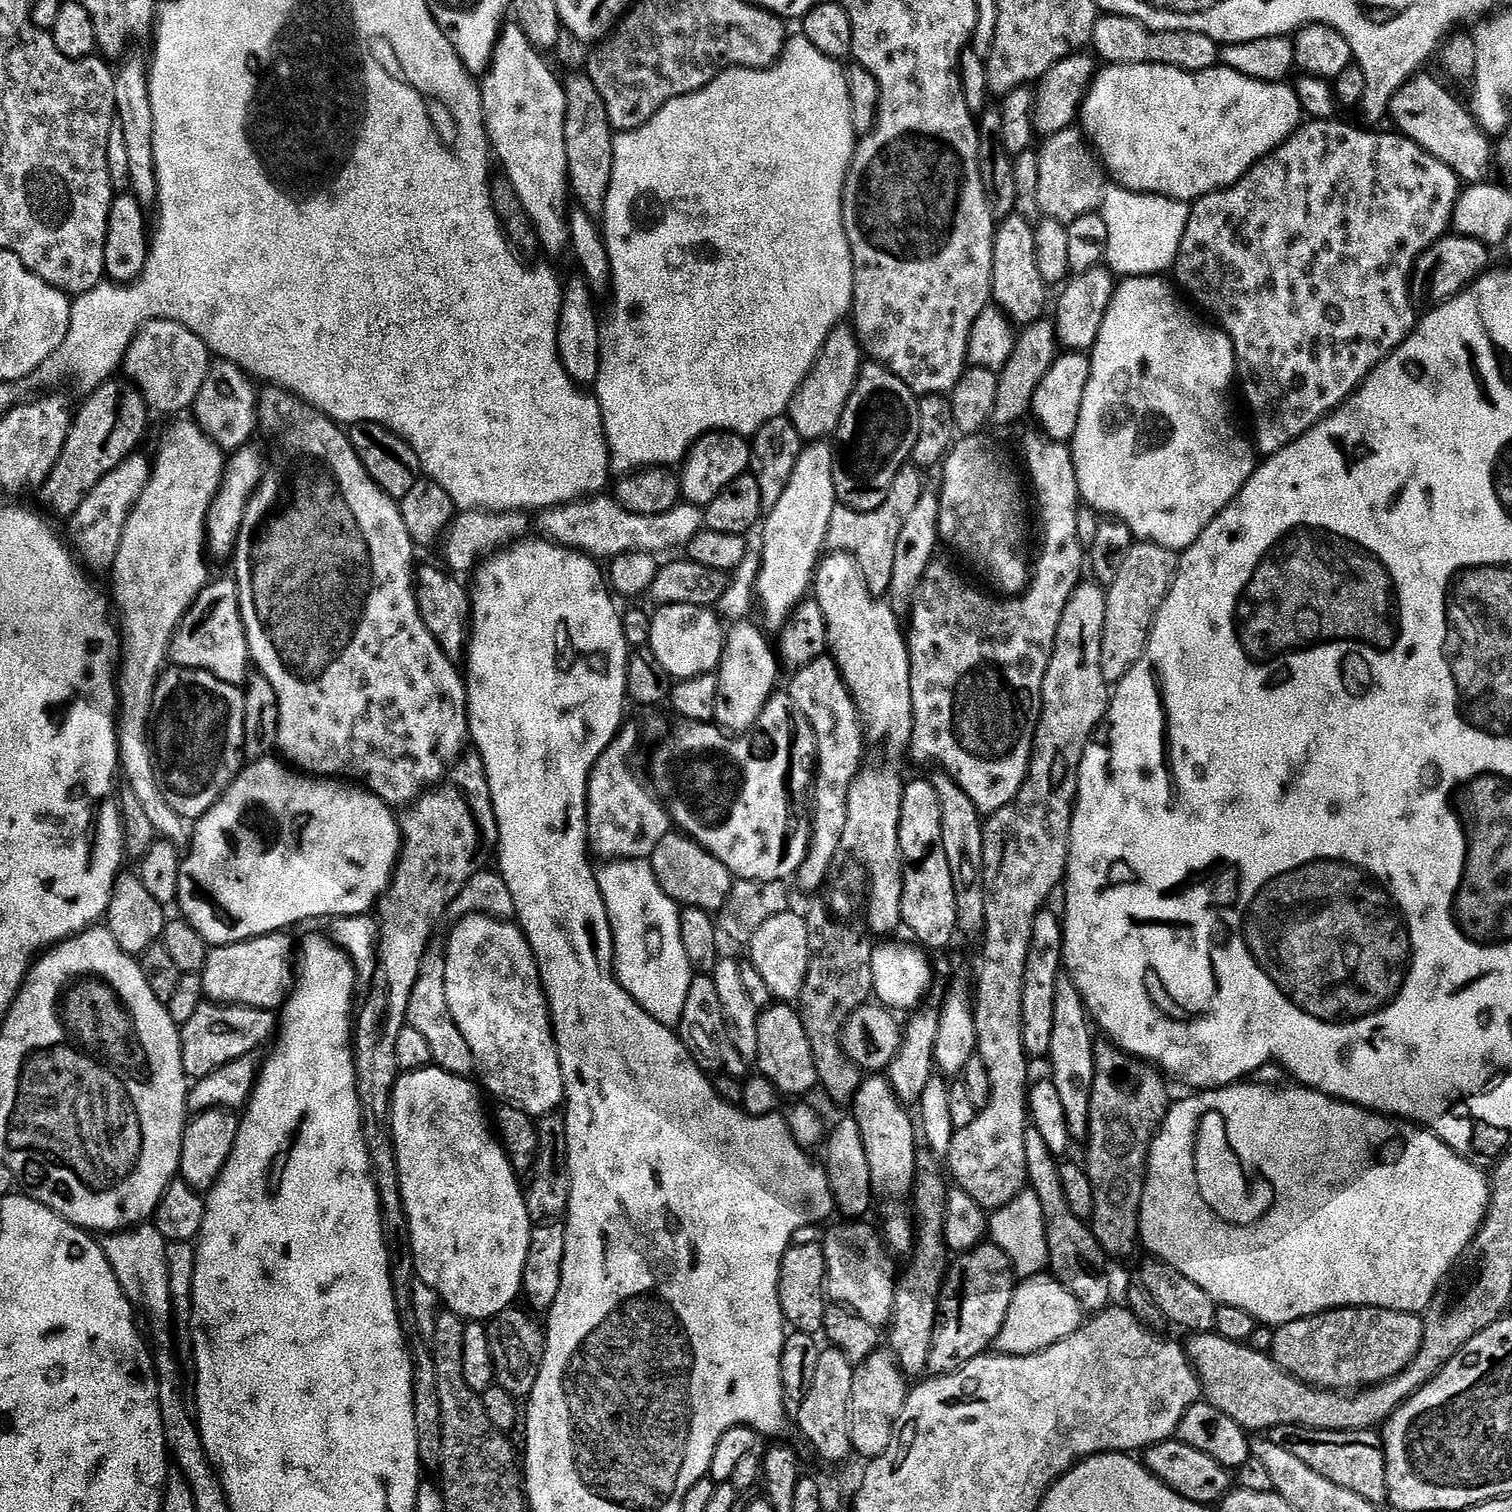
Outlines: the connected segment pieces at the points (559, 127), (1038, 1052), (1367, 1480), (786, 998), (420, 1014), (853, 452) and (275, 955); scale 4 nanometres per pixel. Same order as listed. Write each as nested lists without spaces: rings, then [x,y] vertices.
[[[514,22],[505,23],[500,30],[496,49],[492,55],[492,64],[482,77],[480,97],[484,107],[484,126],[488,129],[491,151],[500,159],[508,181],[518,190],[518,198],[522,198],[522,206],[526,206],[526,214],[536,227],[540,239],[540,248],[556,256],[569,247],[568,213],[570,205],[570,189],[568,187],[568,159],[566,158],[566,94],[561,77],[555,76],[548,69],[541,53],[526,38],[520,27]]]
[[[1041,910],[1034,918],[1034,930],[1030,930],[1030,954],[1026,954],[1026,978],[1022,978],[1022,1046],[1030,1058],[1048,1056],[1050,1042],[1054,1038],[1054,998],[1056,984],[1062,978],[1064,968],[1064,925],[1061,917],[1049,910]]]
[[[1278,1426],[1271,1429],[1270,1439],[1274,1442],[1274,1446],[1282,1446],[1282,1450],[1286,1450],[1286,1454],[1294,1454],[1294,1458],[1306,1462],[1306,1466],[1310,1466],[1310,1470],[1322,1474],[1322,1478],[1326,1478],[1346,1490],[1354,1490],[1354,1494],[1366,1498],[1369,1504],[1380,1506],[1387,1501],[1386,1454],[1384,1453],[1384,1442],[1379,1431],[1335,1432],[1334,1430],[1322,1430],[1321,1428]]]
[[[789,910],[774,914],[767,922],[762,922],[758,934],[754,934],[750,945],[750,962],[762,974],[762,979],[770,994],[780,1002],[799,1001],[802,986],[806,982],[806,970],[810,966],[810,934],[806,934],[806,922],[798,911]]]
[[[430,950],[422,958],[422,966],[418,970],[418,982],[414,982],[414,990],[410,994],[406,1024],[424,1039],[424,1044],[432,1055],[431,1063],[435,1067],[444,1068],[455,1076],[471,1077],[476,1072],[474,1054],[470,1054],[470,1046],[466,1046],[466,1038],[462,1038],[462,1030],[458,1030],[450,1014],[450,1006],[446,1002],[443,951]]]
[[[868,362],[861,367],[860,377],[856,379],[854,390],[846,402],[846,410],[842,414],[842,422],[834,433],[834,490],[837,501],[845,508],[853,508],[859,512],[878,510],[882,502],[886,502],[890,486],[904,465],[912,459],[914,441],[918,438],[918,406],[917,393],[912,391],[902,378],[898,378],[889,368],[875,362]]]
[[[272,932],[268,936],[255,936],[252,940],[243,940],[237,944],[213,947],[206,958],[202,975],[204,994],[209,1001],[279,1009],[286,999],[286,990],[294,984],[292,940],[284,932]]]

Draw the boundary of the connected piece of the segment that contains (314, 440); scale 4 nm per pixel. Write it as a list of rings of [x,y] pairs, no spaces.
[[[268,386],[258,396],[258,424],[263,431],[265,428],[270,435],[276,436],[276,453],[270,456],[271,463],[267,465],[260,485],[249,497],[244,511],[234,549],[234,579],[240,591],[240,613],[252,663],[259,675],[269,680],[277,695],[280,711],[279,755],[301,773],[316,778],[343,778],[348,782],[359,782],[367,791],[382,797],[389,806],[407,806],[435,788],[448,775],[452,765],[465,751],[464,743],[467,745],[470,740],[465,677],[461,669],[460,672],[456,669],[459,667],[454,661],[440,649],[434,634],[426,630],[426,622],[422,622],[422,614],[418,610],[412,564],[413,538],[406,530],[399,503],[387,496],[370,478],[366,466],[362,466],[354,446],[348,441],[347,431],[336,421],[316,411],[311,404],[305,404],[288,389]]]

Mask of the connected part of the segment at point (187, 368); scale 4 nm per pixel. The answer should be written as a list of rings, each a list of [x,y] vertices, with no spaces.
[[[149,320],[143,324],[132,340],[122,365],[127,379],[139,388],[147,401],[149,409],[156,412],[180,412],[183,408],[191,409],[198,398],[198,390],[202,390],[202,382],[206,382],[206,374],[210,367],[210,353],[204,340],[198,338],[186,326],[173,320]]]

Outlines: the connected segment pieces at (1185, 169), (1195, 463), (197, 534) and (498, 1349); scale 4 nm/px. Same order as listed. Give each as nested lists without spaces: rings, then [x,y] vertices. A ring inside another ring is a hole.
[[[1110,64],[1096,72],[1087,87],[1079,109],[1079,119],[1093,149],[1098,153],[1109,177],[1117,185],[1128,188],[1131,192],[1146,192],[1149,195],[1170,196],[1172,200],[1195,202],[1219,188],[1229,188],[1240,179],[1263,157],[1271,154],[1283,140],[1287,140],[1302,123],[1302,109],[1296,97],[1295,87],[1284,82],[1267,84],[1265,80],[1255,80],[1246,74],[1238,74],[1232,68],[1217,66],[1201,72],[1184,72],[1181,68],[1171,68],[1161,64]]]
[[[1130,276],[1117,283],[1116,293],[1112,296],[1110,306],[1106,310],[1106,318],[1102,322],[1102,330],[1098,334],[1096,344],[1090,350],[1092,362],[1090,382],[1086,382],[1086,394],[1082,394],[1082,410],[1078,414],[1078,426],[1076,433],[1072,435],[1070,447],[1080,498],[1087,507],[1089,504],[1094,511],[1105,512],[1103,514],[1105,517],[1115,518],[1130,526],[1137,541],[1183,550],[1190,547],[1206,530],[1210,521],[1236,499],[1245,482],[1256,471],[1258,456],[1254,451],[1253,441],[1236,429],[1236,420],[1232,417],[1232,380],[1234,384],[1238,373],[1234,346],[1230,338],[1224,333],[1223,328],[1195,320],[1188,313],[1187,306],[1176,297],[1177,289],[1169,284],[1160,276]]]
[[[189,422],[181,426],[177,432],[172,432],[168,436],[168,441],[160,448],[160,453],[157,454],[156,460],[151,461],[152,473],[146,482],[146,490],[142,490],[142,494],[138,498],[138,502],[132,507],[132,512],[128,515],[128,521],[124,527],[122,534],[122,542],[120,548],[116,551],[116,559],[111,565],[112,576],[116,579],[116,600],[114,596],[114,604],[118,609],[118,624],[122,629],[122,663],[118,669],[118,723],[116,726],[116,736],[120,739],[120,766],[122,776],[126,779],[126,786],[130,790],[134,790],[135,796],[138,798],[138,803],[142,805],[142,811],[146,813],[146,818],[150,818],[150,826],[154,826],[157,837],[163,838],[175,844],[177,848],[184,850],[192,842],[192,834],[190,831],[189,821],[177,814],[174,806],[170,806],[170,802],[166,802],[164,792],[160,788],[160,784],[156,780],[156,761],[152,750],[152,737],[150,735],[150,725],[152,723],[152,703],[154,702],[154,690],[156,683],[160,681],[162,673],[165,671],[166,665],[170,660],[172,651],[172,639],[176,636],[176,631],[180,629],[180,624],[184,621],[185,614],[191,610],[192,603],[200,597],[200,592],[210,582],[208,576],[208,564],[204,561],[204,552],[206,553],[206,533],[208,530],[208,511],[214,502],[214,498],[218,495],[221,484],[225,476],[226,452],[219,445],[213,443],[204,431],[200,429],[200,425],[195,422]]]
[[[520,1306],[502,1310],[486,1324],[488,1341],[490,1342],[490,1358],[494,1362],[496,1384],[503,1387],[512,1397],[527,1398],[534,1390],[534,1382],[538,1382],[538,1374],[544,1361],[544,1345],[546,1332],[532,1316],[527,1316]]]

